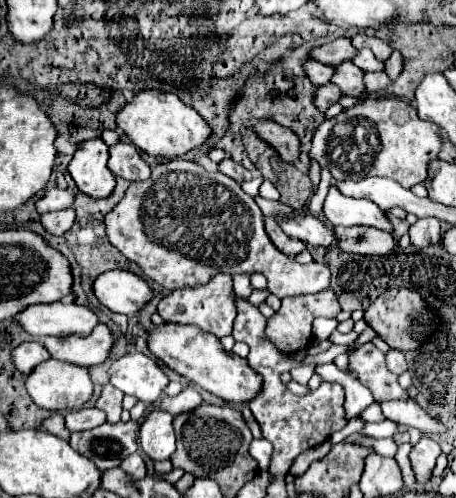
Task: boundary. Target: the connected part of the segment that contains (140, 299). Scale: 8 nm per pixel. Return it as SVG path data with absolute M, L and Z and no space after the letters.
M106 271L94 281L96 299L114 313L132 315L140 311L152 297L146 281L130 271Z

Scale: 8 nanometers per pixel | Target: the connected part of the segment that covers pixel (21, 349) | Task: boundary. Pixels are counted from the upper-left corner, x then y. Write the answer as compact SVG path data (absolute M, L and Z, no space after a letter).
M22 343L12 349L12 363L24 375L28 375L40 361L46 361L48 357L50 353L40 343Z

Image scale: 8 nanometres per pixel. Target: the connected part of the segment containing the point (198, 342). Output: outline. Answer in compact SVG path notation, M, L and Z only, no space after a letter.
M178 323L156 325L152 331L148 331L146 343L154 357L158 357L178 375L186 377L188 381L196 383L198 387L216 397L222 397L226 401L250 401L250 397L258 393L260 379L250 369L248 361L234 353L224 351L214 335L204 333L194 325L178 325Z

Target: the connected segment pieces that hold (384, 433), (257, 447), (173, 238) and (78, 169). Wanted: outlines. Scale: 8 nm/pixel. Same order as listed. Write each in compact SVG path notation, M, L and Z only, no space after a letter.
M388 419L380 423L366 423L366 427L364 427L364 435L370 435L370 437L374 437L374 439L380 438L388 438L393 437L393 435L397 432L399 424Z
M256 439L256 441L252 441L252 445L250 445L250 455L256 455L260 469L266 471L268 465L270 465L272 445L270 445L266 439Z
M186 159L158 163L152 167L150 179L130 185L126 197L112 209L110 215L106 215L106 233L110 243L130 261L140 265L144 275L170 291L182 285L202 285L214 273L262 273L268 279L268 291L280 299L320 293L330 287L328 265L316 261L300 265L272 245L264 231L264 215L260 207L234 179L222 175L220 171L206 171L202 165Z
M102 139L78 143L68 171L82 193L94 199L104 199L114 191L116 179L108 169L108 145Z

